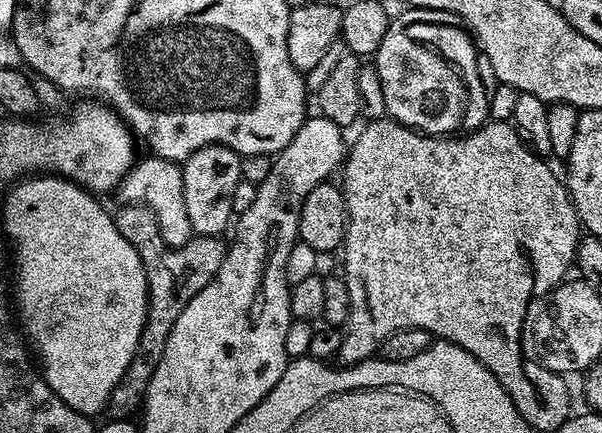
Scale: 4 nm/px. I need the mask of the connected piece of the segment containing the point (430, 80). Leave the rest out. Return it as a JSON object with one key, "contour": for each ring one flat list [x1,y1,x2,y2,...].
{"contour":[[392,24,382,36,382,44,378,44,374,65,378,80,382,80,382,96,391,121,433,136,448,136,461,127,466,101,464,82,459,71,431,47,415,42,404,28]]}

